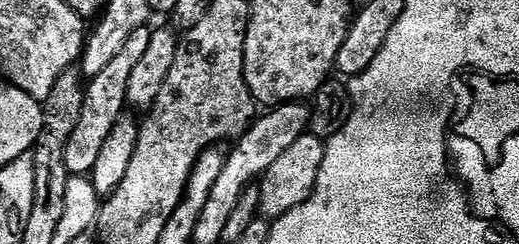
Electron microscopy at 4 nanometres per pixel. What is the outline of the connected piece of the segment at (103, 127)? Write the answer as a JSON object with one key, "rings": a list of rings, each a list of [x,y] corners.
{"rings":[[[145,26],[134,30],[130,39],[122,46],[121,52],[102,69],[98,75],[87,81],[84,89],[84,102],[82,104],[82,119],[70,137],[70,146],[66,146],[66,166],[69,173],[74,176],[88,176],[94,170],[94,162],[102,155],[102,146],[106,146],[106,138],[110,138],[110,130],[114,130],[114,122],[125,115],[129,107],[126,98],[126,85],[130,83],[130,73],[134,66],[146,54],[150,47],[150,38],[153,29]]]}

